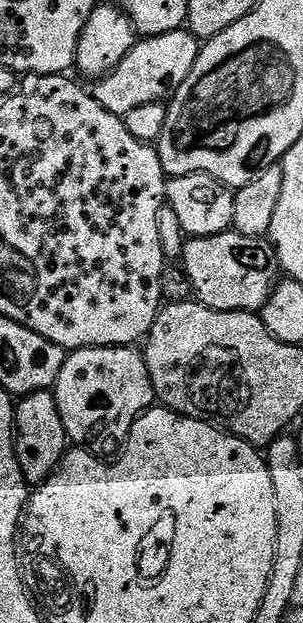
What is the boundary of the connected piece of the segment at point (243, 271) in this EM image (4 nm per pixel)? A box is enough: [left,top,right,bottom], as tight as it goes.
[179,231,279,313]

